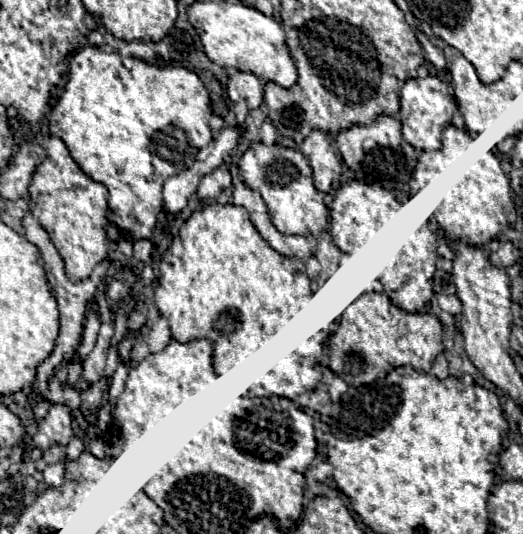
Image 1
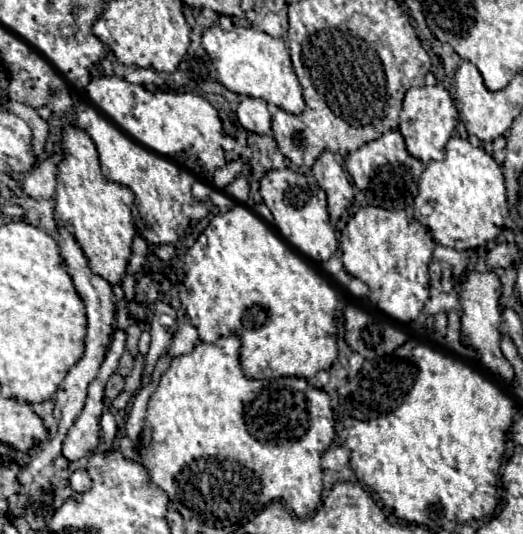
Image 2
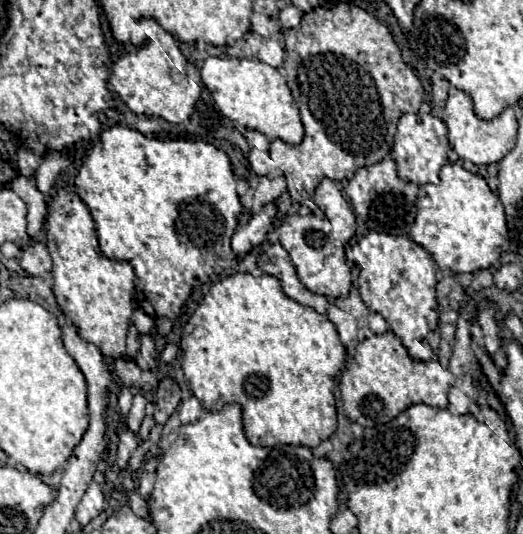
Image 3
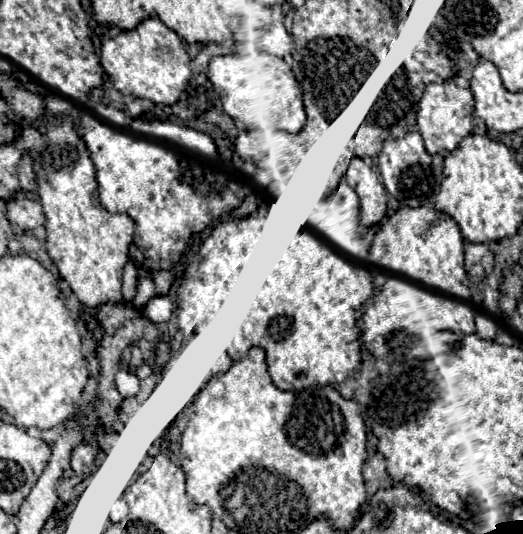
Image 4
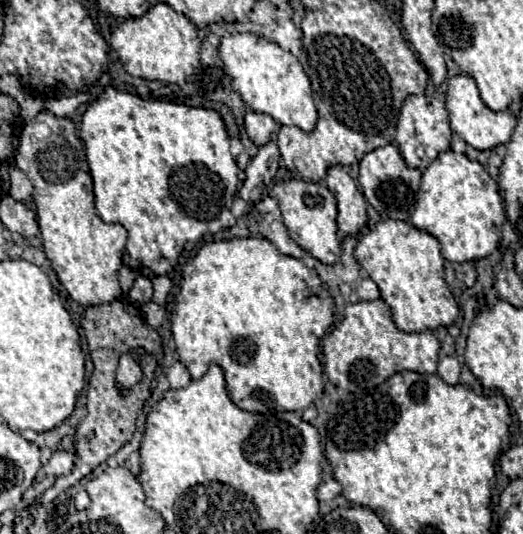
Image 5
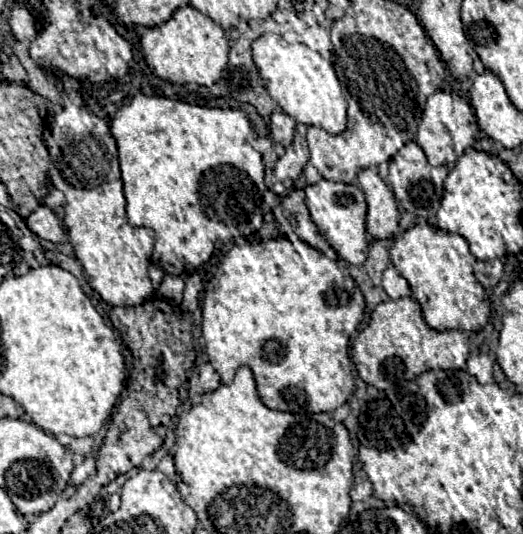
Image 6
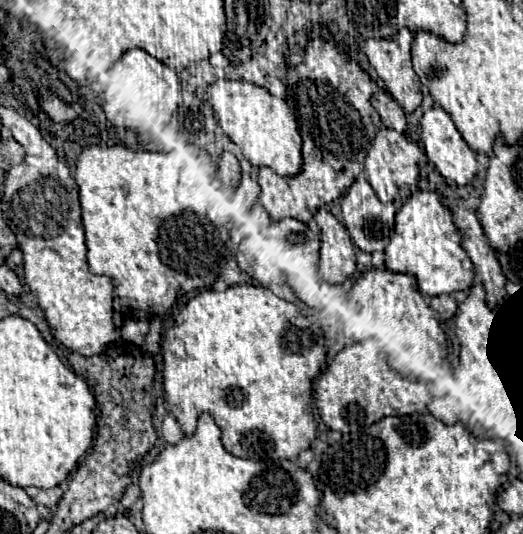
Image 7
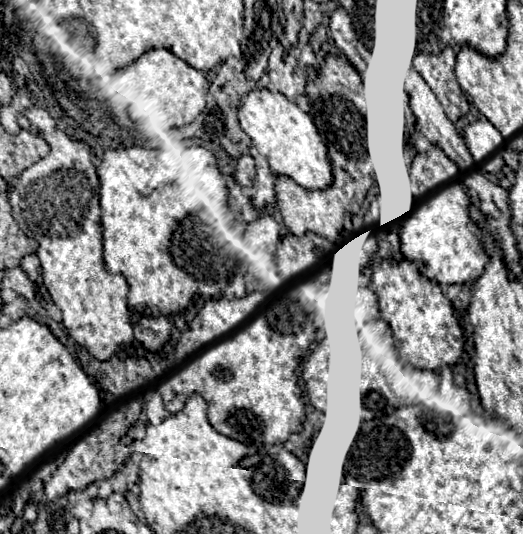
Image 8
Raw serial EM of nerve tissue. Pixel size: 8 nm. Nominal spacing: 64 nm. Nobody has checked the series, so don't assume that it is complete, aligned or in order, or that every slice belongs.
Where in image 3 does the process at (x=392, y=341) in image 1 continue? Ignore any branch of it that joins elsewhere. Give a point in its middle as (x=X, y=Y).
(x=383, y=381)

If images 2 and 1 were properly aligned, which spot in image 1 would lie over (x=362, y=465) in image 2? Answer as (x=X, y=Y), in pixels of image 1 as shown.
(x=341, y=483)

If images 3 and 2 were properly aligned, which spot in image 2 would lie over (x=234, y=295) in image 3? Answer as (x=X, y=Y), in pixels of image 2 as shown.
(x=232, y=228)

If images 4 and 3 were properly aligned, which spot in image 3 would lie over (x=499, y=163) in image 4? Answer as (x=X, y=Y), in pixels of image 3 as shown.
(x=471, y=200)

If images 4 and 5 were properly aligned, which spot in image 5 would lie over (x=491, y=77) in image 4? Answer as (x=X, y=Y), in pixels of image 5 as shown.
(x=471, y=88)

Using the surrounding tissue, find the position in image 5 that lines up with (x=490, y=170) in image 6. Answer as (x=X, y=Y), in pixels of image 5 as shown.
(x=461, y=176)

